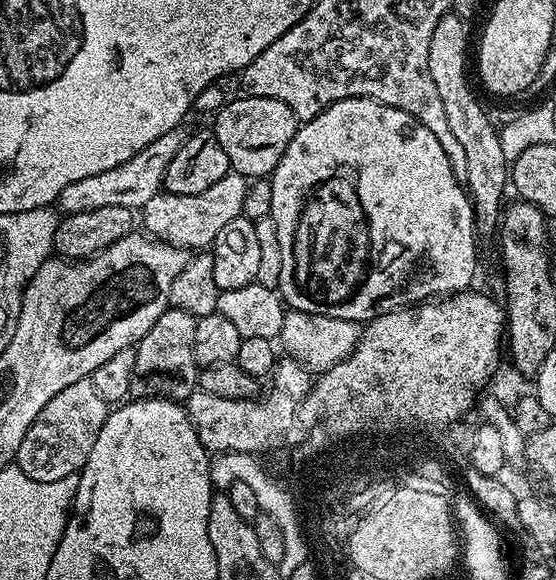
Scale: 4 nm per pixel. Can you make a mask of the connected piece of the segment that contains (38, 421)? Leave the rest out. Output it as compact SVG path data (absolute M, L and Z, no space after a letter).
M91 379L79 380L66 386L66 390L58 390L42 406L30 430L26 430L26 438L22 438L22 446L18 446L14 457L15 467L38 482L58 482L58 478L77 475L90 458L94 438L98 438L98 430L102 430L109 411L110 405L94 390Z

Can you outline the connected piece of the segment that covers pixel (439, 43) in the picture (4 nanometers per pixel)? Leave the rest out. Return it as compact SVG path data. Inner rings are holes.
M445 14L438 26L434 26L434 34L430 38L430 78L434 78L434 86L438 86L442 106L446 106L446 118L466 153L466 190L474 205L477 233L495 233L502 216L500 199L504 196L504 187L507 189L510 184L510 161L502 152L499 131L491 124L485 105L480 105L479 98L472 93L472 88L468 85L468 27L466 21L455 14Z

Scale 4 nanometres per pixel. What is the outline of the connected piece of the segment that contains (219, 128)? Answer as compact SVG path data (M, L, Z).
M240 94L237 100L229 99L225 102L214 114L213 120L216 121L210 125L210 131L213 136L218 138L218 142L222 142L222 146L226 150L229 169L249 178L271 177L282 158L282 154L286 154L286 146L290 146L298 127L294 110L290 110L290 106L286 106L286 102L282 102L278 98L247 94Z

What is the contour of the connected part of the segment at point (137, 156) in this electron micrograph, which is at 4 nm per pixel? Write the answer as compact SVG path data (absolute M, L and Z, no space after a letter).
M180 130L162 134L162 138L154 138L150 146L138 150L126 162L114 166L114 170L102 170L98 174L90 174L90 178L78 178L78 182L70 182L66 190L60 192L58 208L64 216L82 214L82 210L94 210L98 206L126 206L133 210L143 209L154 194L164 187L164 175L170 166L174 154L178 154L184 145L186 136Z

